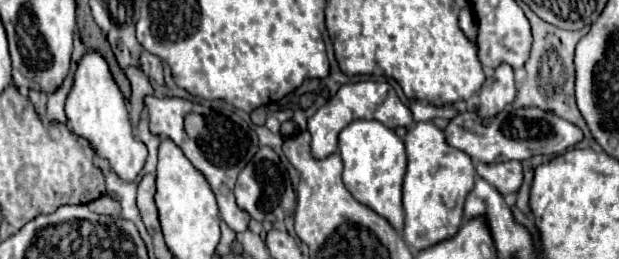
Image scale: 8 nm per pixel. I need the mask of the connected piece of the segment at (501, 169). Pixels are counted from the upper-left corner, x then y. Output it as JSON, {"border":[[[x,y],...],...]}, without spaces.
{"border":[[[478,162],[476,172],[486,182],[490,182],[502,196],[506,196],[510,192],[518,192],[522,186],[522,180],[524,180],[520,162],[500,162],[496,166],[480,166],[480,162]]]}

